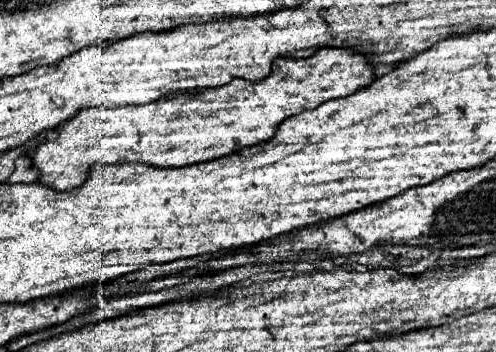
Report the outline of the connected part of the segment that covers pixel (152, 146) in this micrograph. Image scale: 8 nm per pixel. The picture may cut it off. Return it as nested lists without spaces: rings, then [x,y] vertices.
[[[325,48],[317,50],[315,56],[307,60],[291,60],[279,58],[273,64],[273,70],[267,78],[259,82],[249,82],[235,78],[219,88],[205,88],[189,92],[177,92],[171,98],[161,98],[157,102],[149,102],[145,106],[121,106],[121,108],[85,108],[77,116],[73,116],[61,128],[57,140],[43,142],[33,154],[33,166],[39,170],[39,182],[55,188],[55,190],[71,190],[81,186],[87,180],[89,168],[93,164],[117,164],[117,162],[147,162],[157,168],[181,168],[191,166],[215,158],[229,156],[241,148],[255,146],[267,142],[275,136],[277,126],[289,116],[301,114],[305,110],[313,110],[319,104],[345,98],[355,94],[357,90],[367,88],[375,80],[373,64],[355,50],[343,48]]]

